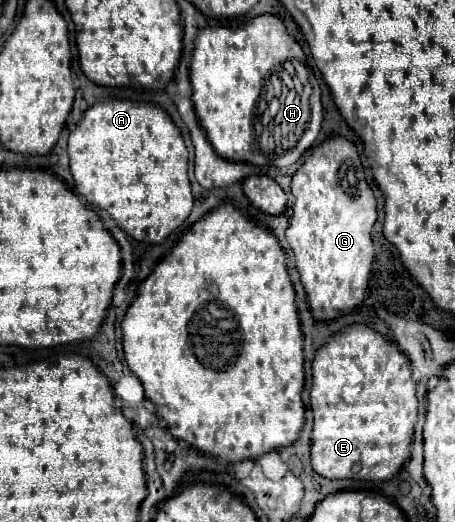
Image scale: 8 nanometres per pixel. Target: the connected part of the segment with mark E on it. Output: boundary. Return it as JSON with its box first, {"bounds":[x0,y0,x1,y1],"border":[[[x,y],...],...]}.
{"bounds":[311,324,417,480],"border":[[[347,324],[341,332],[327,338],[315,352],[313,388],[311,388],[313,432],[311,432],[311,464],[325,478],[357,478],[387,480],[397,474],[411,454],[413,426],[417,420],[415,382],[411,378],[411,362],[399,354],[399,346],[389,342],[377,330],[365,324]]]}

